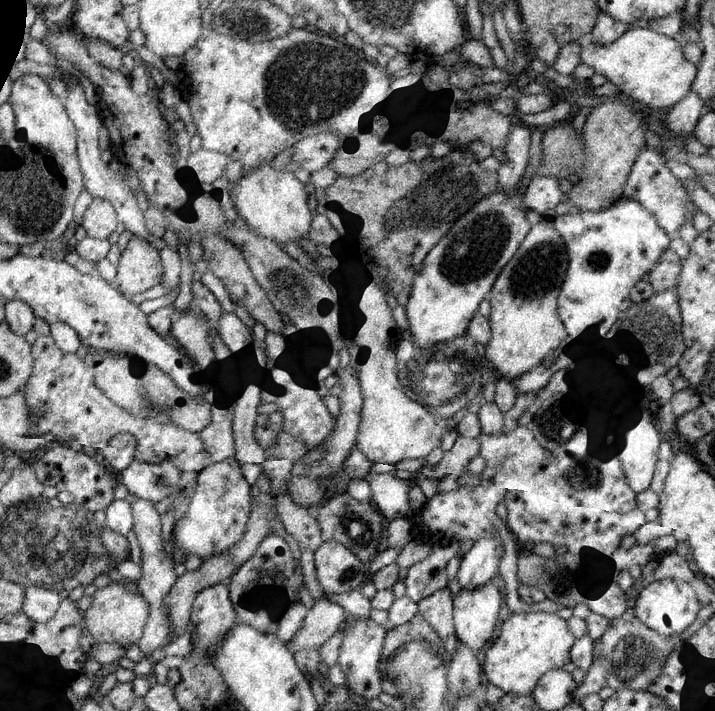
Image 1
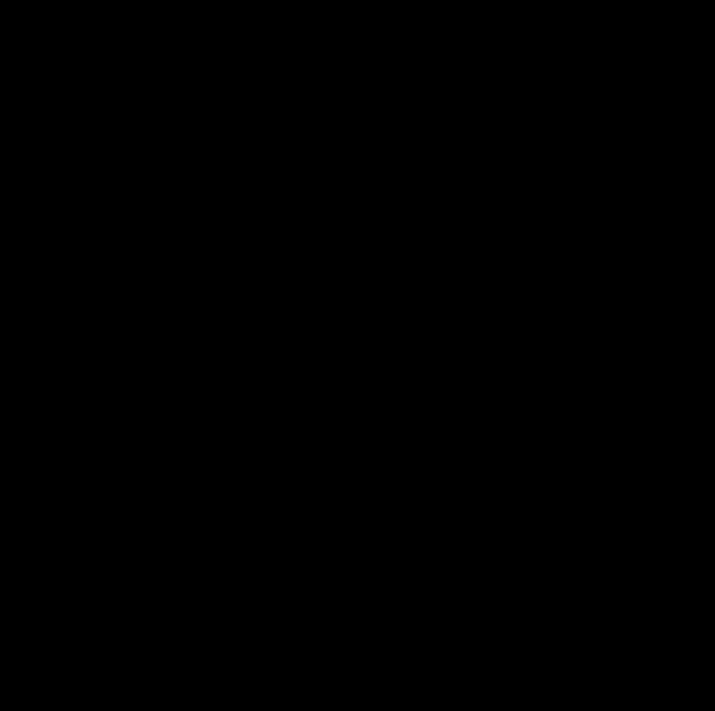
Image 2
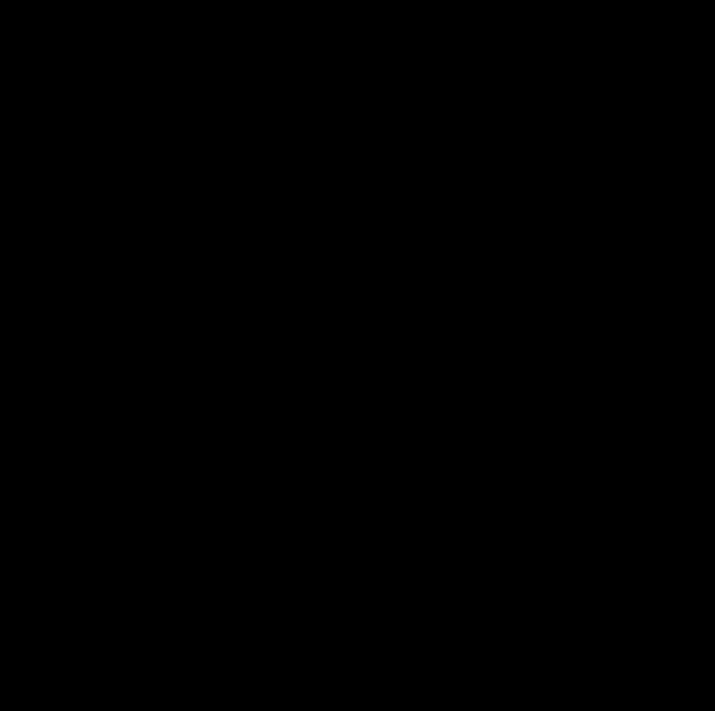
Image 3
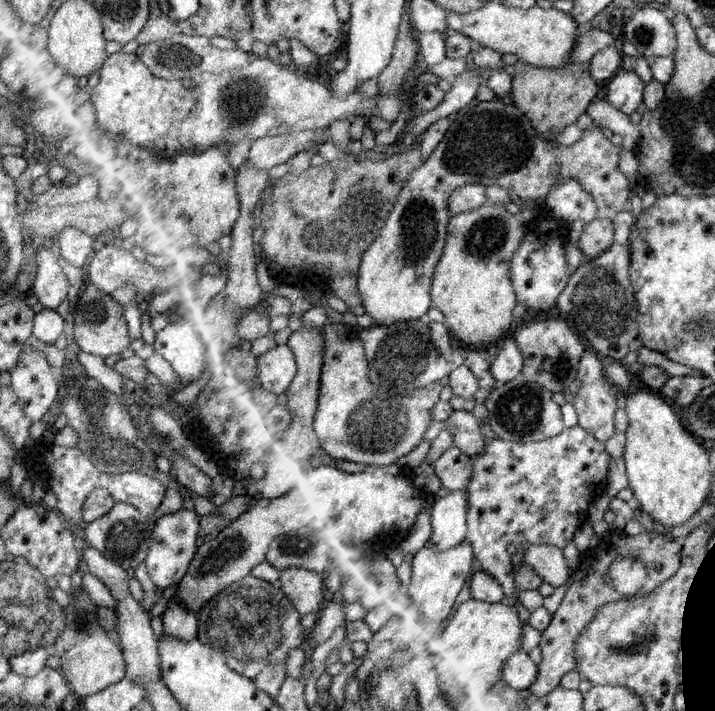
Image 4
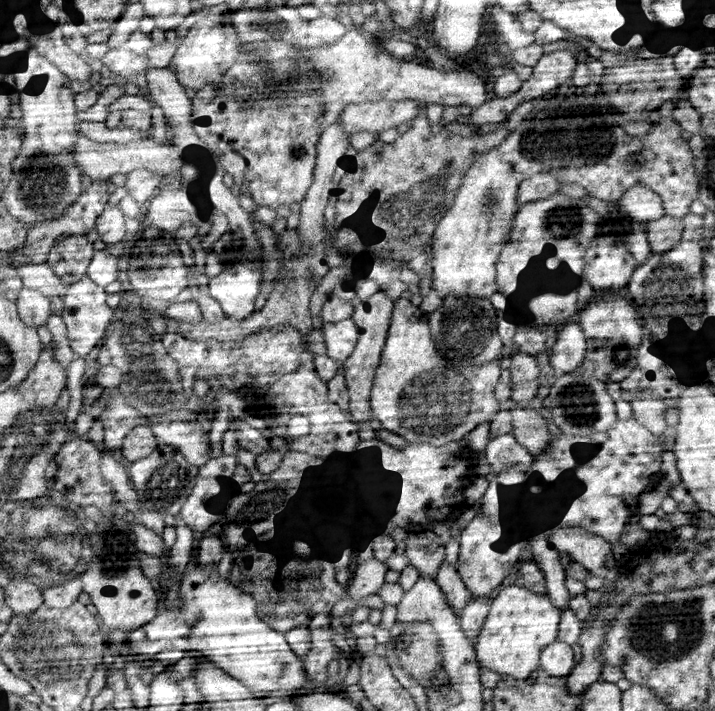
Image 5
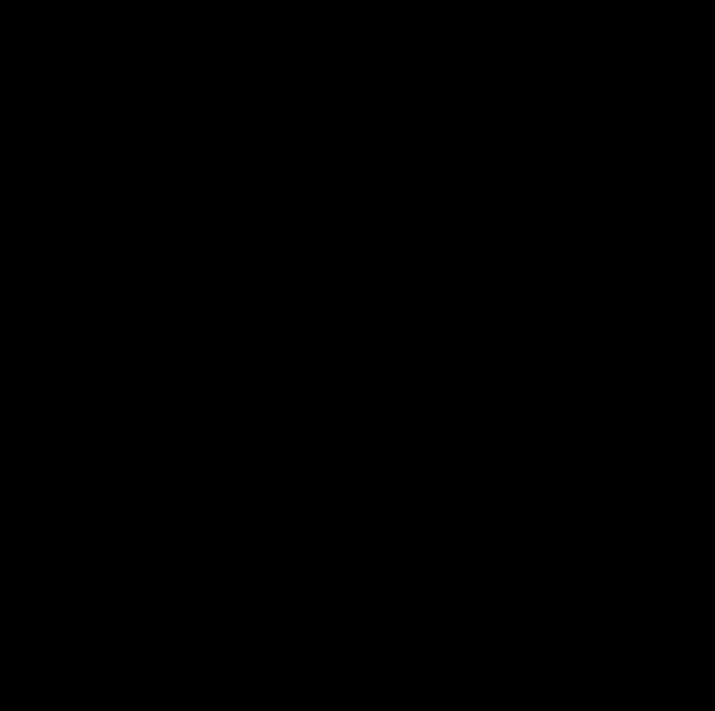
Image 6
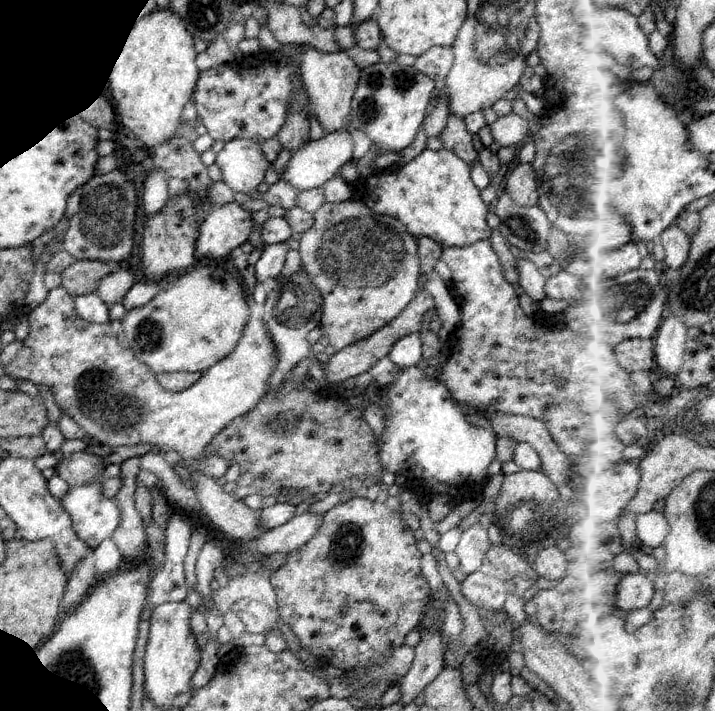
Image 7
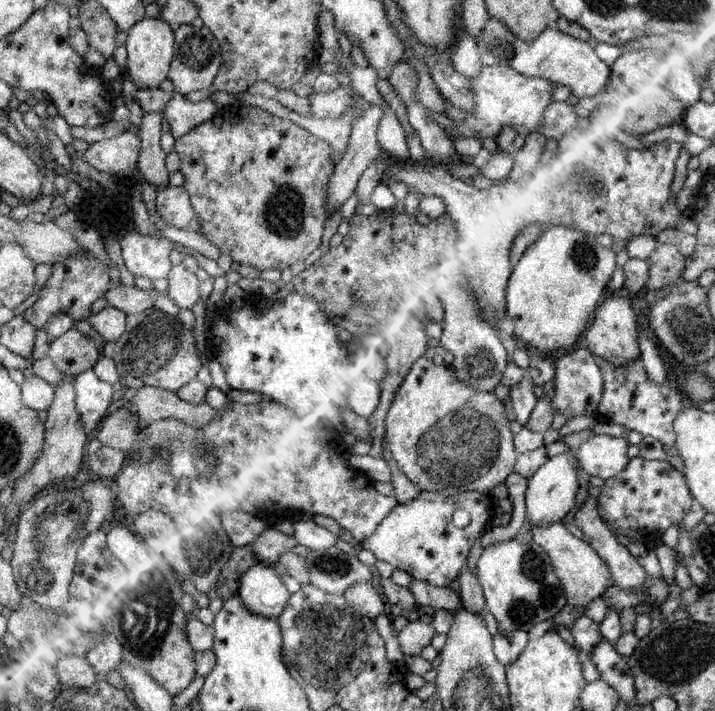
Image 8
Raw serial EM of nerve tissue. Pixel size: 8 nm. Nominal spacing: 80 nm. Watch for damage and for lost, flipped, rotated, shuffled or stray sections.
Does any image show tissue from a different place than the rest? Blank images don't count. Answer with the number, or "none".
none

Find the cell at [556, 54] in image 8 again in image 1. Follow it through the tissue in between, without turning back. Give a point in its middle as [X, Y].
[651, 68]

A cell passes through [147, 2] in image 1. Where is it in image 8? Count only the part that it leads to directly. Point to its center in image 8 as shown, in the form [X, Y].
[151, 43]

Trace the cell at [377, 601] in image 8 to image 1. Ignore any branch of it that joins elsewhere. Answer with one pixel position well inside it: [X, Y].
[339, 572]

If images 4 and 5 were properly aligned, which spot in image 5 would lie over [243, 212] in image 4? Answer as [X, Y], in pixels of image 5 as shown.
[317, 183]

